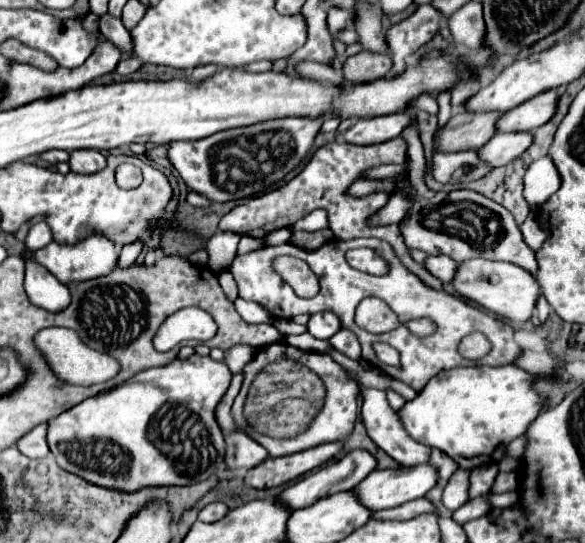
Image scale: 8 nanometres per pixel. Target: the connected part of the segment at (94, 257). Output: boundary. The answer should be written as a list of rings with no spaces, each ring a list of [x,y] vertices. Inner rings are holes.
[[[90,235],[88,239],[84,239],[82,243],[76,243],[74,247],[66,245],[60,247],[58,243],[50,243],[44,249],[34,251],[32,261],[40,263],[42,267],[46,267],[60,283],[70,285],[70,283],[80,283],[80,281],[88,281],[88,279],[98,279],[102,275],[108,275],[114,267],[116,267],[116,259],[118,259],[120,247],[114,243],[108,243],[106,237],[102,235]]]

